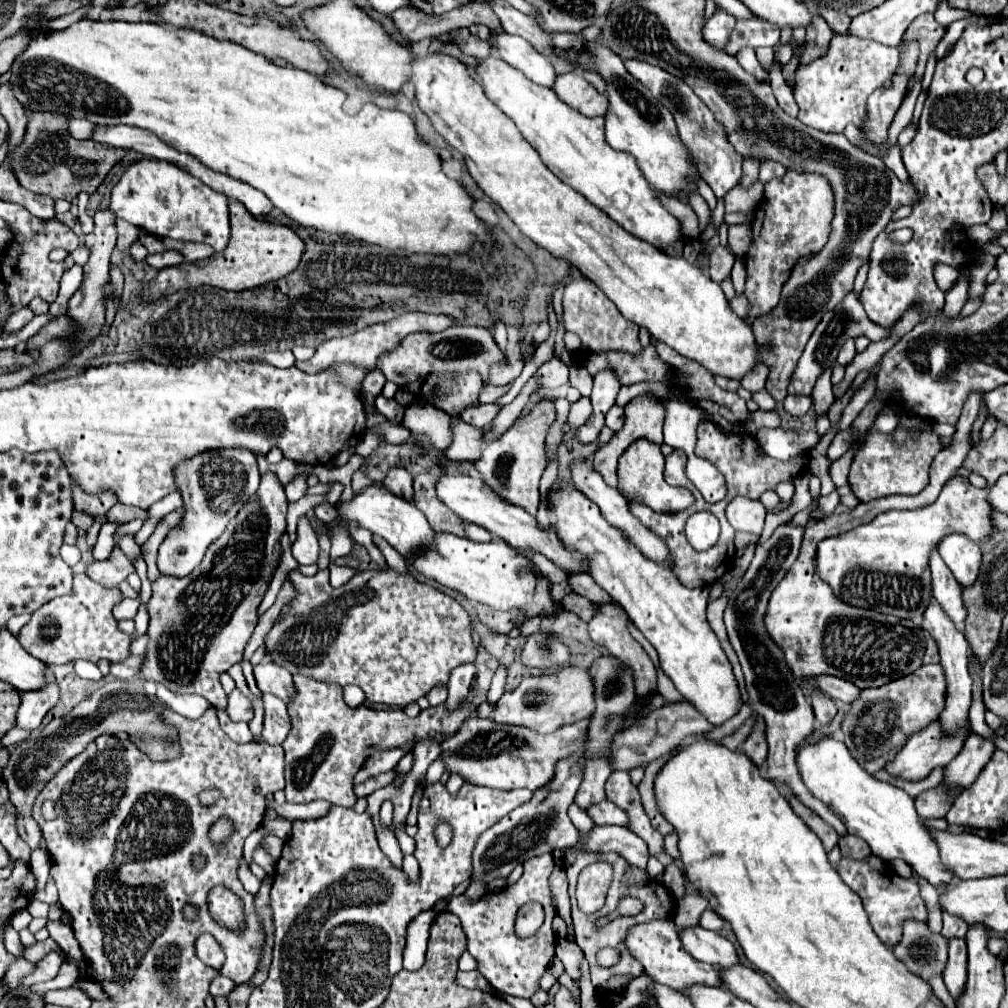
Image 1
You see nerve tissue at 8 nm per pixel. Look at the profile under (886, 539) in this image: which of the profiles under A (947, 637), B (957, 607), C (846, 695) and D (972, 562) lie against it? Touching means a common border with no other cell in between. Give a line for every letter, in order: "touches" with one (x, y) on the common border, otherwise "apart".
A: touches (925, 608)
B: touches (930, 572)
C: apart
D: touches (957, 532)

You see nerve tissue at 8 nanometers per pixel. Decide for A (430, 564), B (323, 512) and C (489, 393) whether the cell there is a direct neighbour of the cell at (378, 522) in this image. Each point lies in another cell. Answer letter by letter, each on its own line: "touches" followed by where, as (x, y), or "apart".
A: touches (423, 551)
B: touches (336, 511)
C: apart

